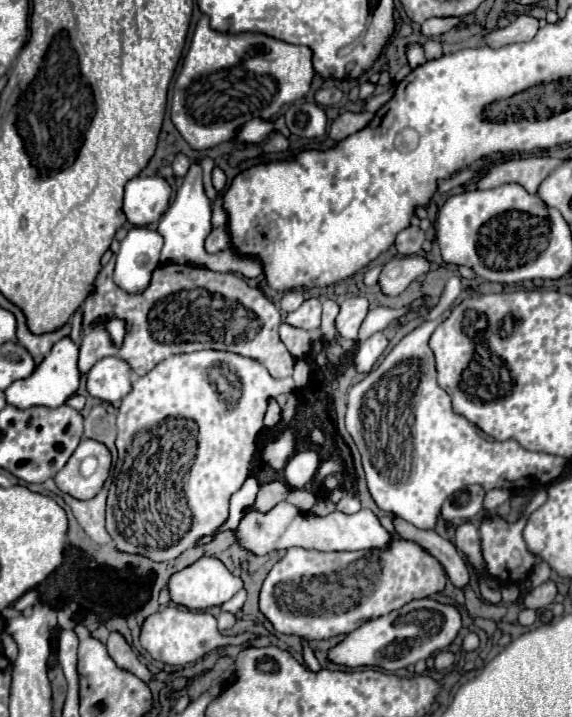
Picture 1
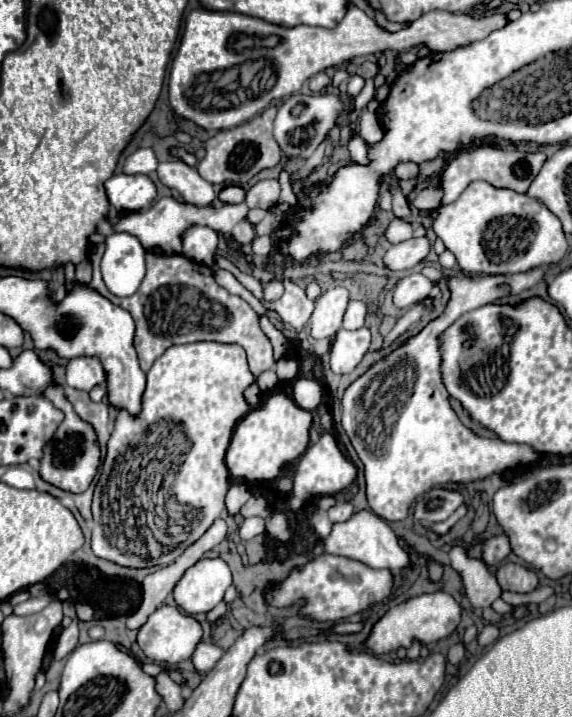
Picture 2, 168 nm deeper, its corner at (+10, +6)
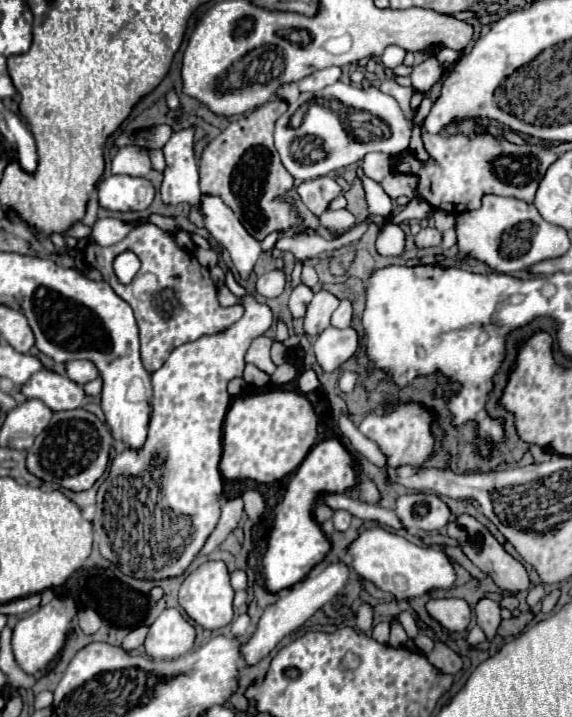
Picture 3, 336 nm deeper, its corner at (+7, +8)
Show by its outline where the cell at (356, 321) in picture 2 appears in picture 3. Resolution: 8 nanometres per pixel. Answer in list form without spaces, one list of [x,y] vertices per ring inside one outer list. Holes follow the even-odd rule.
[[[343,299],[343,301],[341,301],[341,305],[337,307],[337,311],[333,313],[331,325],[333,325],[333,327],[339,327],[339,329],[343,329],[343,327],[349,327],[349,325],[351,325],[351,321],[353,321],[353,305],[351,305],[351,301],[349,301],[349,299]]]

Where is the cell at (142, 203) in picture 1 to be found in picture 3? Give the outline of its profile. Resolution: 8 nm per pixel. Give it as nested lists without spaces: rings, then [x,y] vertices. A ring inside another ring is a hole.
[[[109,175],[97,185],[99,203],[109,211],[143,211],[151,205],[155,189],[145,177]]]

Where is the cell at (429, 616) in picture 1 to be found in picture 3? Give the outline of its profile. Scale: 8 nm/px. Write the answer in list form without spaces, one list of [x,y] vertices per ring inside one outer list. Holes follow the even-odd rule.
[[[443,597],[443,599],[429,599],[425,605],[427,613],[433,621],[437,621],[447,631],[463,631],[471,619],[471,607],[463,599]]]

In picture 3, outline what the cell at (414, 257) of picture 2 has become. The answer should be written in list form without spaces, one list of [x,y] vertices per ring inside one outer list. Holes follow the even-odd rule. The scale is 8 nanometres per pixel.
[[[421,229],[417,235],[415,235],[415,245],[419,249],[429,249],[429,247],[437,247],[441,245],[441,233],[437,229]]]

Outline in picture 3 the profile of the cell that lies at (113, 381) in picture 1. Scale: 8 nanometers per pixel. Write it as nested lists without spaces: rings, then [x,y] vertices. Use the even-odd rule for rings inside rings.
[[[81,359],[81,361],[67,361],[65,367],[67,367],[67,377],[71,381],[75,381],[77,385],[85,385],[85,383],[89,383],[89,381],[99,377],[99,371],[97,371],[95,363],[85,361],[85,359]]]

